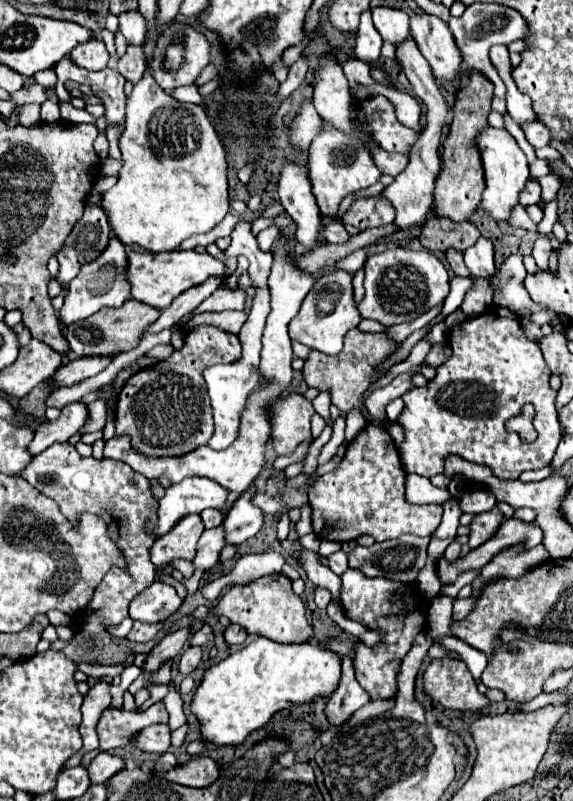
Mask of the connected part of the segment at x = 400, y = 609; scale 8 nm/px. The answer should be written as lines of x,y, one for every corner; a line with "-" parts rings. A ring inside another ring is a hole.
346,570
342,574
342,608
350,620
356,620
368,630
376,630
380,634
380,642
376,646
366,646
362,642
354,646
352,662
356,680
372,700
394,698
398,690
396,676
400,672
400,664
414,646
416,636
426,630
428,600
420,594
416,598
412,584
392,582
386,578
366,578
360,570

